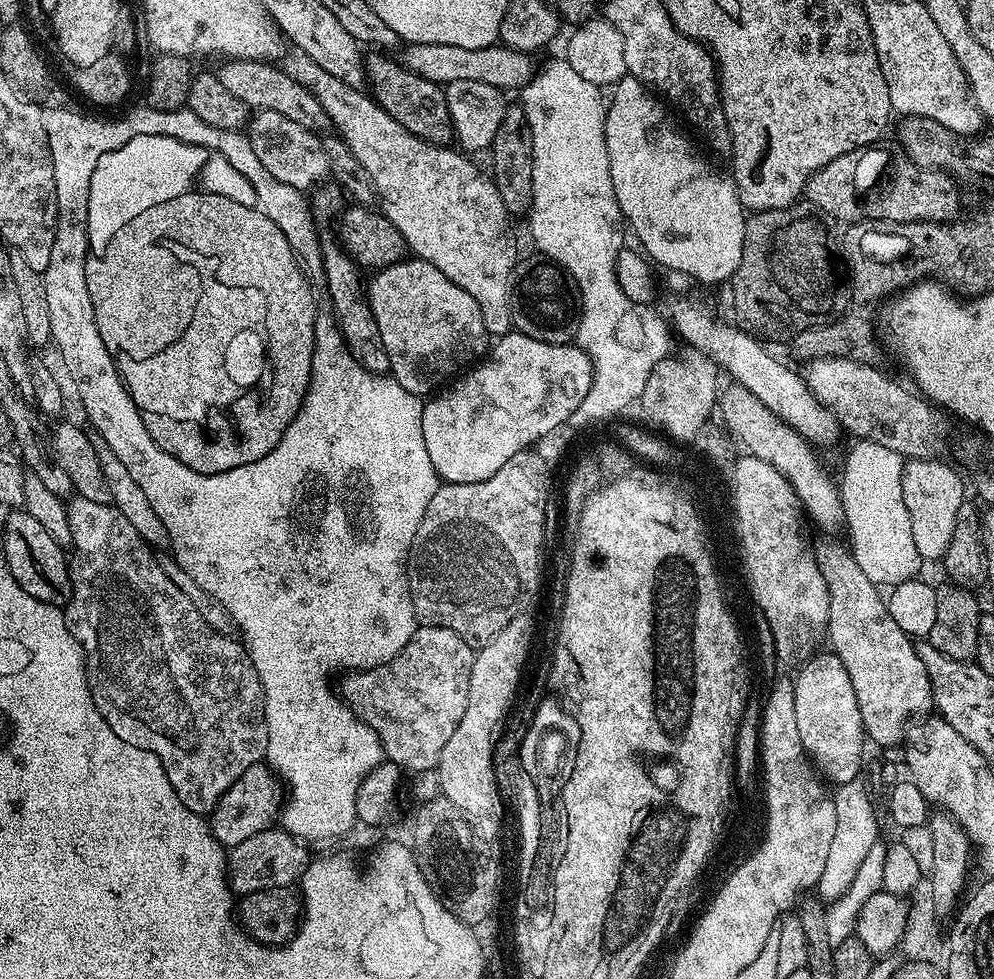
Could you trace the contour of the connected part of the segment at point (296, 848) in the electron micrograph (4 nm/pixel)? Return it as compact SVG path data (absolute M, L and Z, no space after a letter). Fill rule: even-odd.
M273 826L254 834L254 838L246 838L246 842L238 842L226 856L226 875L233 893L246 897L251 892L286 888L295 885L304 875L310 863L309 845L295 836L289 836L283 828Z

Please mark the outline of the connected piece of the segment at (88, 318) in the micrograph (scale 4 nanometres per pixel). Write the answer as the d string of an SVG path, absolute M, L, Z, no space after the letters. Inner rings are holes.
M141 104L130 109L121 120L95 120L92 116L72 111L71 107L50 108L44 113L50 154L56 171L56 197L60 211L56 215L50 266L46 266L42 273L46 299L50 302L51 343L56 344L69 378L76 383L76 392L80 395L78 404L89 425L95 420L104 420L104 416L116 416L116 420L136 420L136 412L132 412L132 404L128 404L128 396L124 396L124 388L120 388L120 380L116 380L116 372L112 372L112 360L108 360L108 349L102 342L102 334L98 334L90 294L86 290L88 256L72 256L72 260L64 260L64 244L88 244L88 220L84 216L84 212L88 212L88 204L84 204L84 200L88 200L88 178L97 155L117 146L120 140L126 140L130 135L137 138L143 132L167 132L182 142L196 140L194 146L209 144L225 149L228 156L245 166L253 163L252 147L248 145L247 135L239 131L218 130L202 122L198 114L187 110L159 112L157 108ZM56 256L60 256L60 260L56 260ZM87 404L92 404L92 408L85 408Z

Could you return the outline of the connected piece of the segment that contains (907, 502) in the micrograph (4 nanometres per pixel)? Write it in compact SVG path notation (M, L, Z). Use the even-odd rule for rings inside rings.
M905 459L902 470L904 512L910 514L910 534L914 550L918 550L920 559L924 562L943 561L950 546L950 538L954 538L958 510L966 503L963 478L950 465L944 463L948 462L943 459Z

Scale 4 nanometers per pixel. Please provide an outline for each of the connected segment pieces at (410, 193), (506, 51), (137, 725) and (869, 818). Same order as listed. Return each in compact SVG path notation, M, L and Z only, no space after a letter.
M296 52L286 60L282 64L284 72L322 102L331 127L370 174L382 204L384 200L382 213L398 226L409 253L438 266L454 286L462 286L478 302L489 337L499 338L513 331L511 282L518 263L516 240L512 237L510 213L491 175L471 164L463 151L451 152L451 147L412 136L367 91L346 86L334 74L326 74L304 52Z
M404 44L399 52L398 59L406 70L441 86L446 86L450 82L465 80L466 82L487 82L490 86L501 90L509 90L508 88L523 90L534 75L533 57L529 53L503 46L465 50L462 46Z
M73 495L67 501L67 505L72 539L70 549L72 598L63 609L63 614L70 634L74 634L84 655L84 669L88 675L88 689L94 698L94 706L102 714L110 730L114 730L114 734L122 738L122 742L130 742L130 746L154 754L160 759L166 770L166 778L170 778L170 786L174 786L178 798L182 798L187 808L201 814L211 813L222 798L222 794L226 794L226 790L230 790L230 786L234 786L234 782L238 782L238 778L242 778L242 774L246 774L250 766L261 763L270 748L270 737L264 717L264 691L258 678L258 670L254 670L252 659L248 656L243 643L237 639L231 640L233 638L231 635L214 631L206 622L206 618L198 614L198 609L190 602L190 598L186 598L186 594L182 594L182 590L178 590L178 586L174 586L174 582L166 578L157 553L149 548L147 542L138 534L138 530L130 526L126 514L122 514L111 503L90 502L90 498L77 495Z
M856 777L848 783L839 785L835 789L836 792L833 793L832 797L835 802L834 837L830 842L826 866L815 887L817 897L821 901L831 902L845 893L871 847L879 843L876 812L865 785L867 786L867 783L861 777Z

